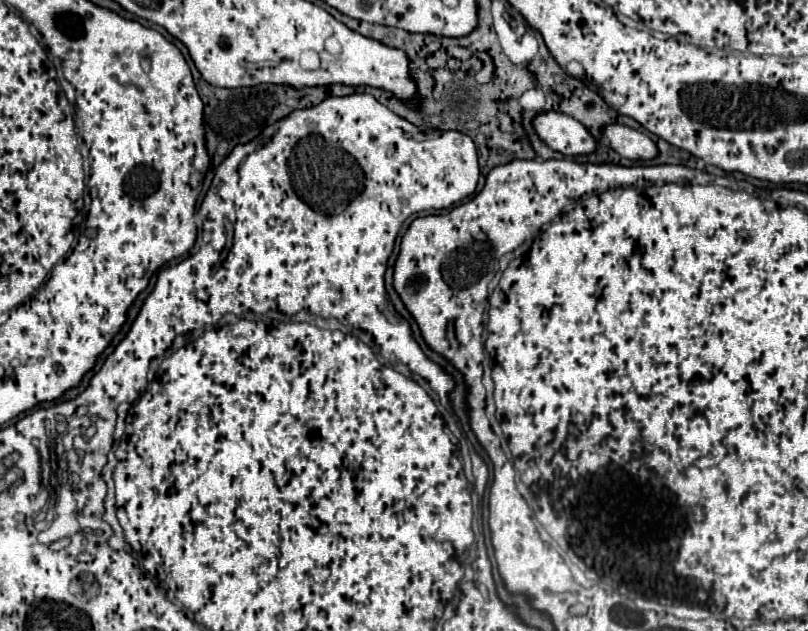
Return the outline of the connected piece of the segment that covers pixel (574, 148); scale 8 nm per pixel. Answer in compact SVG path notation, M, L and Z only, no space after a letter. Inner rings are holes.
M558 111L538 113L532 125L538 137L550 149L562 155L586 155L596 149L596 141L590 137L586 127L564 113Z

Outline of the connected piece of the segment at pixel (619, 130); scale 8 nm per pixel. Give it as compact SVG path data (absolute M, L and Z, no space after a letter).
M610 123L604 125L602 133L610 141L610 147L626 159L652 159L658 153L652 139L632 127Z

